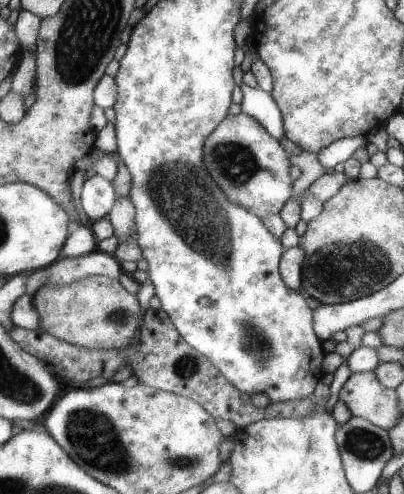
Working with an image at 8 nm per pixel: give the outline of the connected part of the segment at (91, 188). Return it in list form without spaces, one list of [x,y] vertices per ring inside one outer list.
[[[98,174],[86,179],[80,194],[80,204],[91,223],[107,217],[117,199],[112,181]]]

